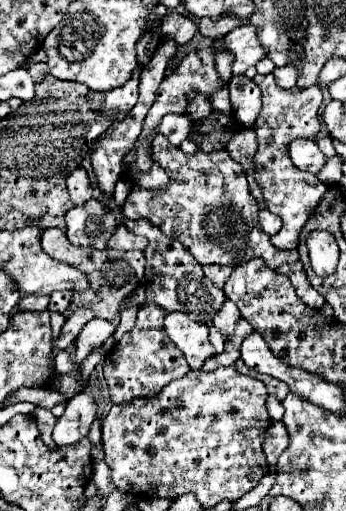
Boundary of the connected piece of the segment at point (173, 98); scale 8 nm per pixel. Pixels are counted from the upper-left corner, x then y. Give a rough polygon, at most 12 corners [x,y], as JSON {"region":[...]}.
{"region":[[211,48],[195,50],[161,82],[139,144],[149,144],[169,112],[183,114],[187,92],[211,96],[221,80]]}

